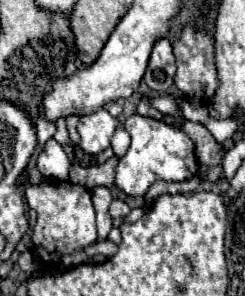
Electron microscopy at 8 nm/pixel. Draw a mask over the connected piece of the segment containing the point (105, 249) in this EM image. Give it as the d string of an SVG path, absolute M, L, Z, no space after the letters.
M100 241L100 243L94 243L94 245L90 245L90 247L86 247L84 249L84 253L88 255L88 259L90 257L94 257L94 255L104 255L104 257L112 257L114 253L118 251L118 247L112 243L112 241Z

